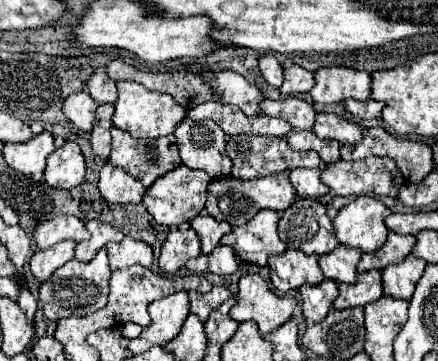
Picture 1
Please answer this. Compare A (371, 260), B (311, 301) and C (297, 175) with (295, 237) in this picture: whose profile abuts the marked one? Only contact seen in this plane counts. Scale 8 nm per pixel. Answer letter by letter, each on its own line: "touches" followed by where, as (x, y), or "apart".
A: apart
B: apart
C: touches (306, 197)

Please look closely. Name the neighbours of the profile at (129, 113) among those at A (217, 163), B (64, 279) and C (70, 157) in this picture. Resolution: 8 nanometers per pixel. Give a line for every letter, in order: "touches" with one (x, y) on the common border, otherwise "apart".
A: touches (178, 123)
B: apart
C: apart

